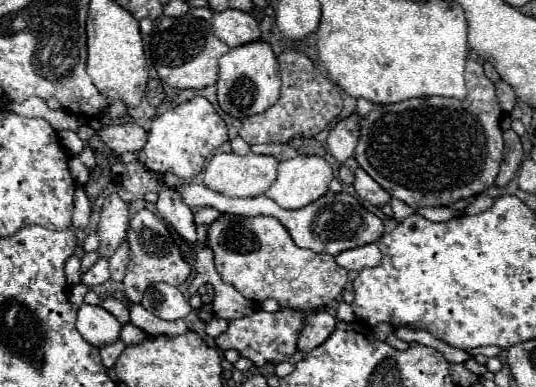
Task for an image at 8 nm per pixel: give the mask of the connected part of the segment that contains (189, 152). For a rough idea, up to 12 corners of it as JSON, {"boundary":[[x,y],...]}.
{"boundary":[[201,96],[153,118],[143,148],[157,174],[197,176],[227,142]]}

